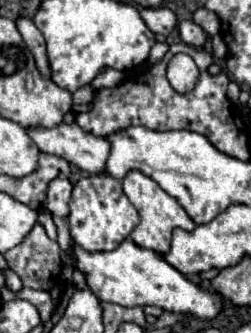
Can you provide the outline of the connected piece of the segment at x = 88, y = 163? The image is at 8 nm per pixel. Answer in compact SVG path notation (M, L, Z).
M76 122L58 124L54 128L32 126L26 128L28 136L36 142L40 152L64 158L72 166L86 172L104 172L110 144L104 138L88 134Z

